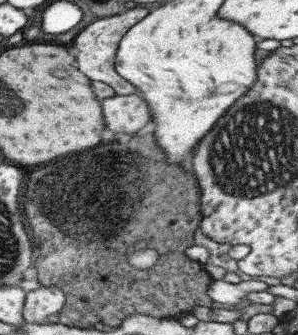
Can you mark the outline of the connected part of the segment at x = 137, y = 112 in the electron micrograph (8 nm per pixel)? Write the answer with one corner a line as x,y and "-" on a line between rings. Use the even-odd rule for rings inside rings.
139,93
115,94
111,99
103,99
101,107
105,115
105,127
113,133
135,135
151,118
151,109

